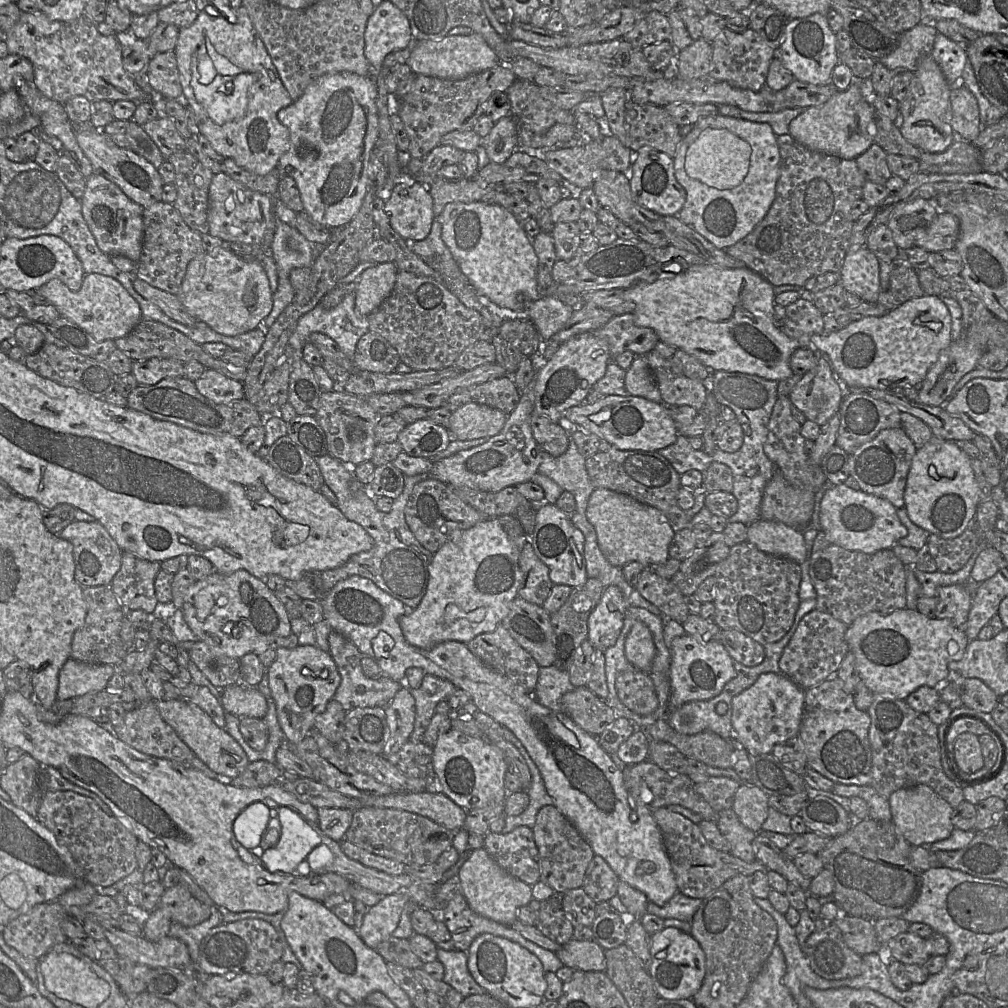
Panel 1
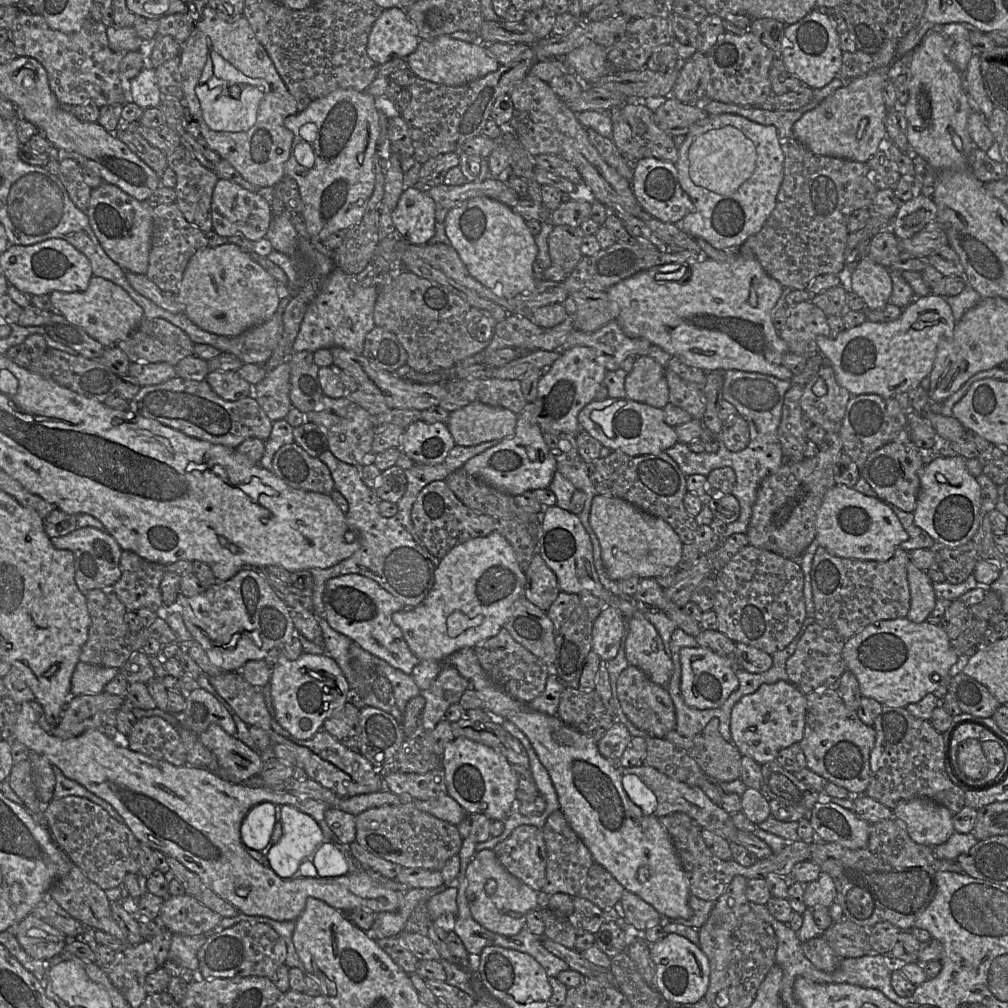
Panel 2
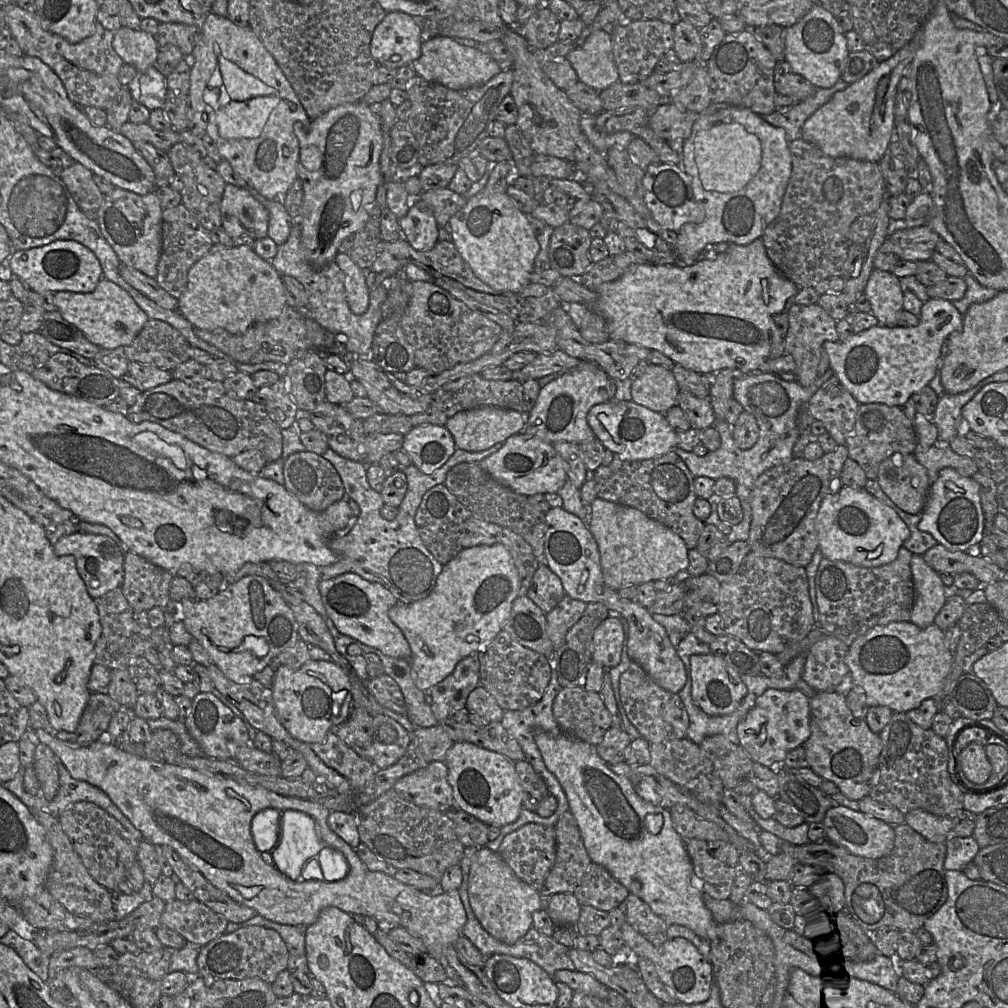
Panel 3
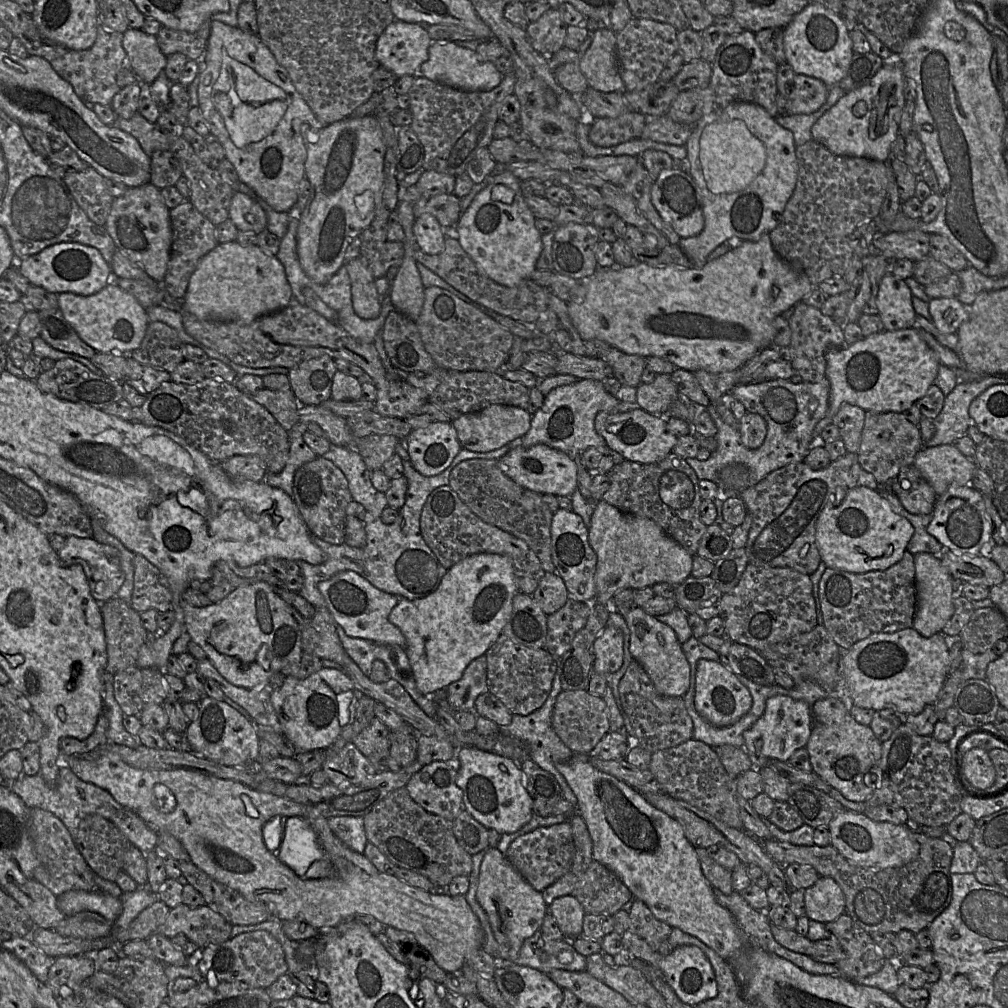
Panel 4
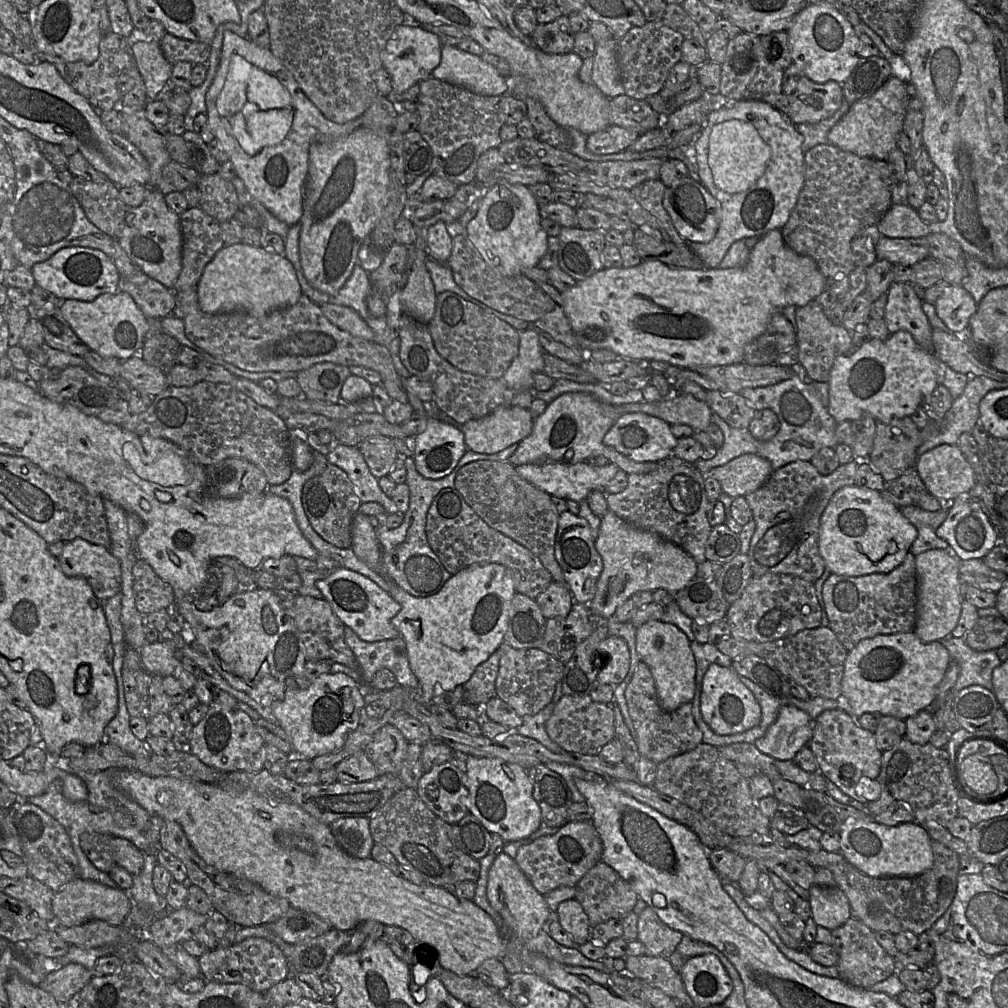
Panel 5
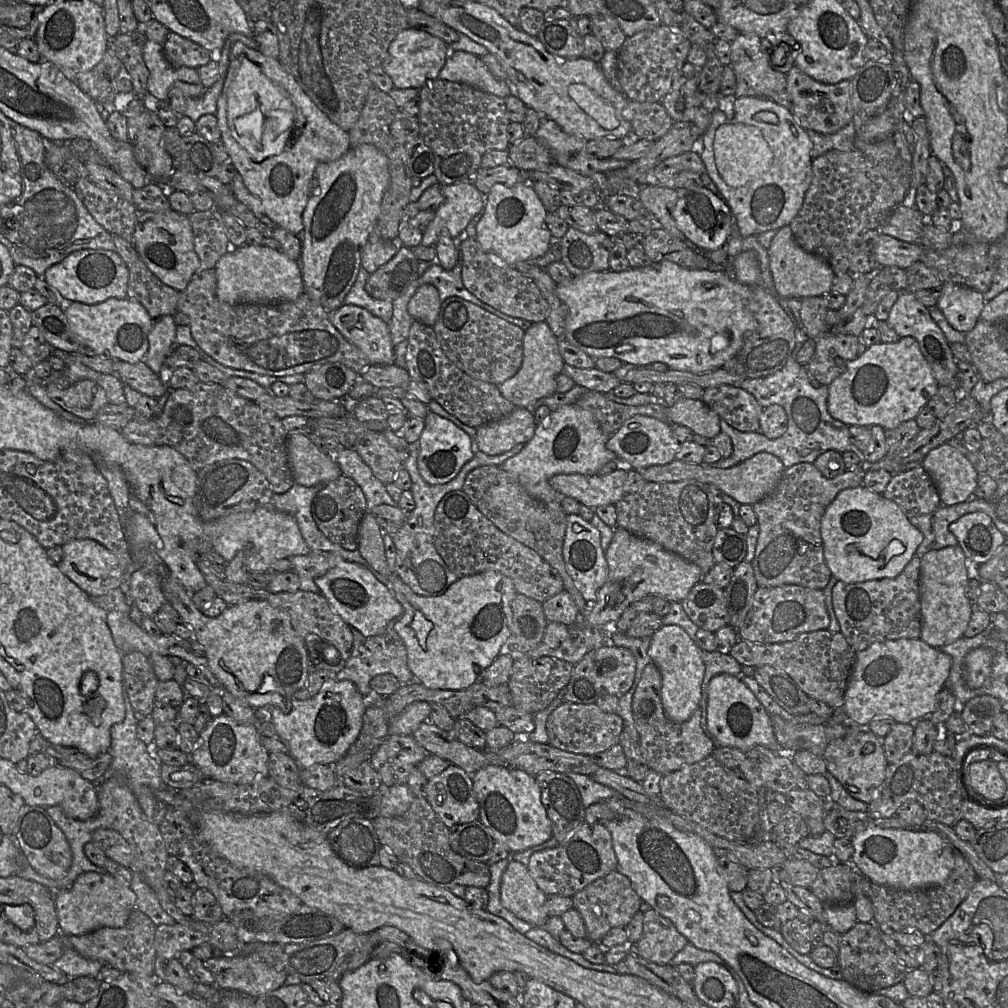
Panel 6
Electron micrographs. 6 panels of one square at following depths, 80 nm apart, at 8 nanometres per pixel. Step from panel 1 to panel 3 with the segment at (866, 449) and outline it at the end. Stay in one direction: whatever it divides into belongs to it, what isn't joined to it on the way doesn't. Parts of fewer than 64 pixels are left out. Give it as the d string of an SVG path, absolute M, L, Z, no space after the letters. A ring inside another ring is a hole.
M894 453L883 460L876 481L904 512L922 513L931 486L927 470L914 454Z

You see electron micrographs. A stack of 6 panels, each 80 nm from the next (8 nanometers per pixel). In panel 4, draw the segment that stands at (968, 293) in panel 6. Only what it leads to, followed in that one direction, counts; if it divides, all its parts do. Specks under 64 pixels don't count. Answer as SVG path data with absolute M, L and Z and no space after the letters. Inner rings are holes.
M957 297L934 298L928 302L932 323L943 334L957 332L968 318L969 309Z

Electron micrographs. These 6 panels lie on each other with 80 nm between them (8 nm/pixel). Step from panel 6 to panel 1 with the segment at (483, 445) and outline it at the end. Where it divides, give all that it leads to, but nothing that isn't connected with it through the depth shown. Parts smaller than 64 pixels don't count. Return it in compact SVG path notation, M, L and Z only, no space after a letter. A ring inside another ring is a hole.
M467 403L452 413L449 431L453 439L490 438L504 428L508 415L479 403Z

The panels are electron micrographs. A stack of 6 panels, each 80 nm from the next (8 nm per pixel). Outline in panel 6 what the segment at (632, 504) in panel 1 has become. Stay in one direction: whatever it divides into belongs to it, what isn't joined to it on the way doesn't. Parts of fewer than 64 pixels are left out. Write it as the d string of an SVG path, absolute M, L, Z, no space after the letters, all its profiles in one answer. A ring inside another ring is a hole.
M621 527L614 528L614 536L605 551L605 556L608 563L608 577L598 591L595 602L589 604L589 610L582 614L580 622L586 625L598 627L615 625L627 607L646 596L658 596L670 602L681 603L691 589L702 581L699 566Z

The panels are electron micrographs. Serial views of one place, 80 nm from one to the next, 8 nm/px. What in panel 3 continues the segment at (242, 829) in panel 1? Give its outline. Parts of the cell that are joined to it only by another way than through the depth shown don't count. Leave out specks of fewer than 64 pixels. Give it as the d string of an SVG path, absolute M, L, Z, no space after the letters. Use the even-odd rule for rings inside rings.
M275 808L261 810L251 821L251 834L260 852L270 853L277 843L281 811Z

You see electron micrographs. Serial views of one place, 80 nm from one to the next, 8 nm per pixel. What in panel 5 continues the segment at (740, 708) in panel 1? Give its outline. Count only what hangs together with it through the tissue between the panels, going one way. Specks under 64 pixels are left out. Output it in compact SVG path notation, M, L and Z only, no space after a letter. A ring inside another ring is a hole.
M782 705L775 721L765 734L755 740L754 745L763 753L779 760L793 760L795 755L808 746L813 735L813 720L803 710L793 705Z

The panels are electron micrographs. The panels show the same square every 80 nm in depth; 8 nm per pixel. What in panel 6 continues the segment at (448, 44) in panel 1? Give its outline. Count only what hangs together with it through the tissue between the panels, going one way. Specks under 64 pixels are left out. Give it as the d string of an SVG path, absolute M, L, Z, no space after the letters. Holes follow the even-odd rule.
M450 51L438 78L466 84L505 99L512 93L507 81L496 79L479 57L464 51Z

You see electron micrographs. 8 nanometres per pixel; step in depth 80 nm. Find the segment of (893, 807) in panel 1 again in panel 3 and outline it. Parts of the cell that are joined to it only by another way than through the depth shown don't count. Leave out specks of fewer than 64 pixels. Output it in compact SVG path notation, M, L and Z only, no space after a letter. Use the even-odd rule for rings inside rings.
M912 810L905 814L907 825L934 843L945 843L952 835L952 819L933 815L924 810Z

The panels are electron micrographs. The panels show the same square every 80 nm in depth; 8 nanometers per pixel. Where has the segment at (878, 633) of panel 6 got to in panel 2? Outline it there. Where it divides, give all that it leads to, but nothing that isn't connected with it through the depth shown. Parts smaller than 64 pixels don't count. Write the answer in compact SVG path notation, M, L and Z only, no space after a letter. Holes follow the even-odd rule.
M819 546L811 569L815 621L833 628L847 640L875 622L907 617L911 601L907 579L909 561L908 551L900 547L889 560L873 561L833 556Z

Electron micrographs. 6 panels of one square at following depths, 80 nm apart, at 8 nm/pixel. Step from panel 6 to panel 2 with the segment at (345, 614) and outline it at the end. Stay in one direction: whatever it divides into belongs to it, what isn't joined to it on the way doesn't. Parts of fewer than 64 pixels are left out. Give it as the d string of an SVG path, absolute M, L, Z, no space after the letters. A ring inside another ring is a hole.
M346 574L328 580L324 587L323 602L325 619L335 631L392 667L406 674L412 673L419 660L409 649L401 629L392 621L392 615L413 607L406 607L376 581L359 574Z

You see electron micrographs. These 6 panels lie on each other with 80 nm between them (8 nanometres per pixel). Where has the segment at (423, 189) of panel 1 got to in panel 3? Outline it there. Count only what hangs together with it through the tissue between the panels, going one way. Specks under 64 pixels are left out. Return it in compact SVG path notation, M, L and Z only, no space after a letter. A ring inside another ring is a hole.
M411 202L407 214L398 221L401 238L414 249L428 251L439 242L439 226L434 214L423 205Z

